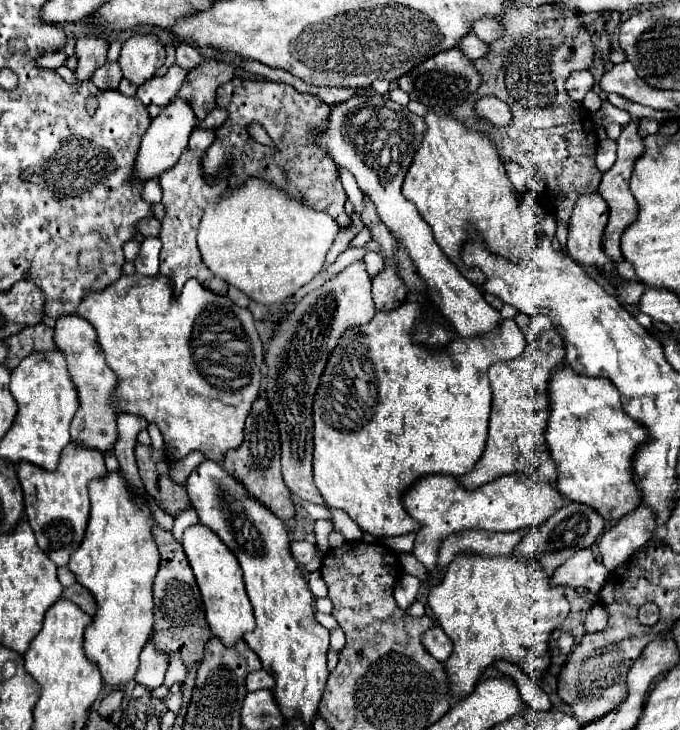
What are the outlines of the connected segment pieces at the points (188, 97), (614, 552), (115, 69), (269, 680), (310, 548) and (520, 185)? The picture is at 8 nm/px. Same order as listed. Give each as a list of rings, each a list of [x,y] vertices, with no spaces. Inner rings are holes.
[[[204,61],[200,67],[192,69],[176,97],[184,99],[198,121],[202,121],[216,107],[216,89],[234,77],[234,67],[220,61]]]
[[[640,505],[632,515],[622,517],[600,539],[600,557],[608,571],[620,561],[628,561],[636,549],[642,549],[656,529],[656,513],[648,505]]]
[[[106,63],[106,65],[102,65],[100,69],[96,69],[96,73],[92,75],[92,83],[94,83],[100,91],[118,89],[120,79],[122,79],[122,73],[120,73],[118,63]]]
[[[264,669],[260,671],[252,671],[246,677],[246,687],[248,691],[258,691],[258,689],[274,689],[274,677],[270,673],[266,673]]]
[[[294,541],[292,543],[292,557],[298,565],[306,565],[310,559],[314,559],[316,555],[316,545],[308,543],[308,541]]]
[[[504,161],[504,167],[506,167],[506,175],[508,179],[512,181],[512,185],[522,193],[526,191],[526,169],[514,161]]]

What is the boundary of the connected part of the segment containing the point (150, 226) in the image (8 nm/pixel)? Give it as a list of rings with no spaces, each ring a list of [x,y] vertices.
[[[148,217],[138,223],[138,233],[144,237],[156,237],[158,231],[160,231],[160,221],[156,217]]]

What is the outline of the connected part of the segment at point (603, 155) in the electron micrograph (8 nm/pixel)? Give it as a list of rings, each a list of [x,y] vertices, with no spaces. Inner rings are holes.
[[[612,139],[600,141],[598,155],[596,155],[596,167],[600,171],[608,171],[614,165],[614,161],[616,161],[616,149],[618,149],[616,141],[612,141]]]

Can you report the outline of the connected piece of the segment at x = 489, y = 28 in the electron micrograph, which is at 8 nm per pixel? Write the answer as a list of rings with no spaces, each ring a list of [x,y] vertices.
[[[484,17],[484,19],[478,19],[478,21],[472,25],[472,33],[474,33],[478,39],[482,39],[484,43],[492,43],[492,41],[500,39],[502,25],[500,25],[496,19]]]

